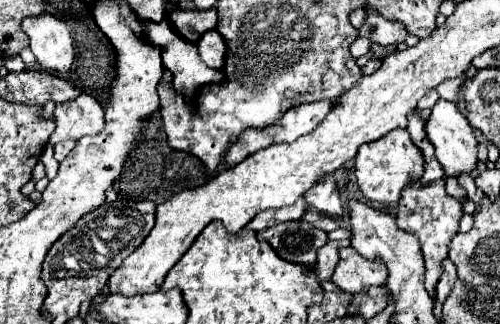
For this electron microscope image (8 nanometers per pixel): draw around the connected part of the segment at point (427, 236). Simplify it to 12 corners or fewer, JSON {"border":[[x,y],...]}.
{"border":[[444,180],[402,192],[398,226],[420,240],[434,286],[462,218]]}

